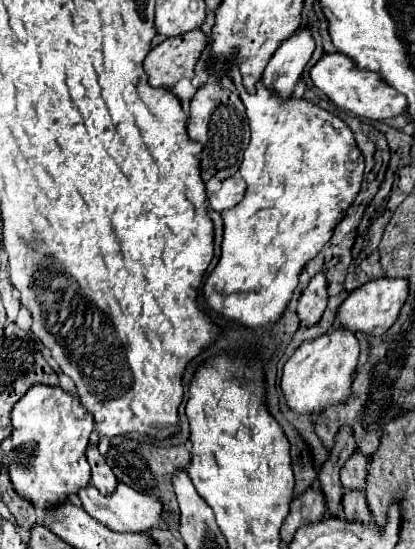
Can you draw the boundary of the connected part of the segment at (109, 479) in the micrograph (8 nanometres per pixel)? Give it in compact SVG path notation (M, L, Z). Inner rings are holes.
M90 446L86 450L86 456L88 456L88 464L92 468L92 486L96 486L104 496L110 496L118 486L114 472L108 468L106 460L100 456L96 446Z

